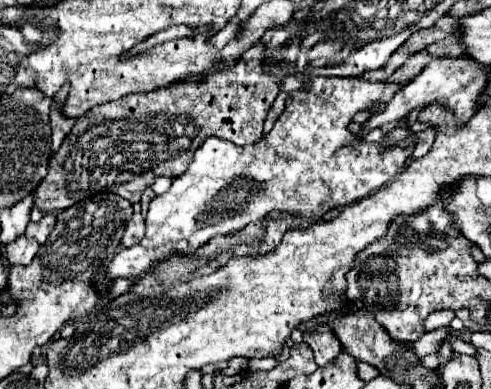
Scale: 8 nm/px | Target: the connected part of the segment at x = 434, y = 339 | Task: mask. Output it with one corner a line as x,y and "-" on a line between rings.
440,327
440,329
436,329
436,331
424,333
416,343
410,343
410,345
412,345
412,349
414,349
414,353
416,353
418,357
426,357
426,355
430,355
430,353
438,353
440,345
444,343
444,339
446,339
448,335
450,335
450,327

